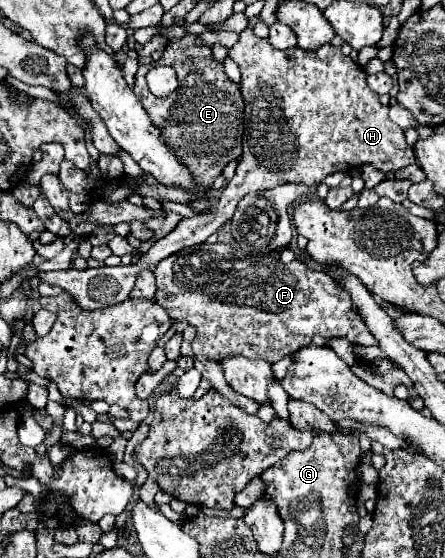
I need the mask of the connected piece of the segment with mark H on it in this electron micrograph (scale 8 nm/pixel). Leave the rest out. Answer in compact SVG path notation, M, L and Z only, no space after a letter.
M247 26L241 34L237 44L229 50L229 58L237 62L241 70L241 82L239 90L245 102L245 132L243 132L243 154L239 158L237 172L233 180L227 184L227 188L221 194L221 200L215 208L215 216L193 216L183 218L179 226L169 232L163 240L155 242L147 254L139 258L139 262L129 266L101 266L101 268L87 268L87 270L61 270L61 272L41 272L37 278L51 286L61 286L65 292L73 296L75 302L83 310L97 310L107 308L113 304L121 304L129 298L129 292L135 286L139 270L153 268L157 262L161 262L165 256L171 256L187 246L195 246L199 242L205 242L213 232L217 232L219 226L223 226L235 212L237 202L247 192L261 192L275 188L277 184L285 182L303 182L303 184L315 184L323 180L325 176L333 172L349 172L351 168L373 164L381 172L395 172L403 166L409 166L415 162L413 150L405 142L405 132L393 124L387 116L389 106L383 106L379 102L379 96L367 86L367 74L361 70L359 64L355 64L349 56L341 54L341 48L335 48L331 44L325 44L317 50L303 50L299 46L287 48L287 50L275 50L265 38L259 38L253 34L251 26Z

